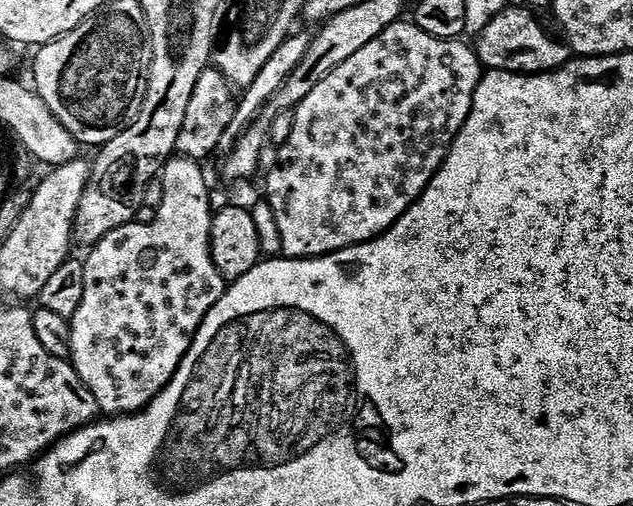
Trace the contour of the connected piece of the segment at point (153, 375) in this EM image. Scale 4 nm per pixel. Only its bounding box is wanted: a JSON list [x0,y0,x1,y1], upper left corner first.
[71,157,227,417]

